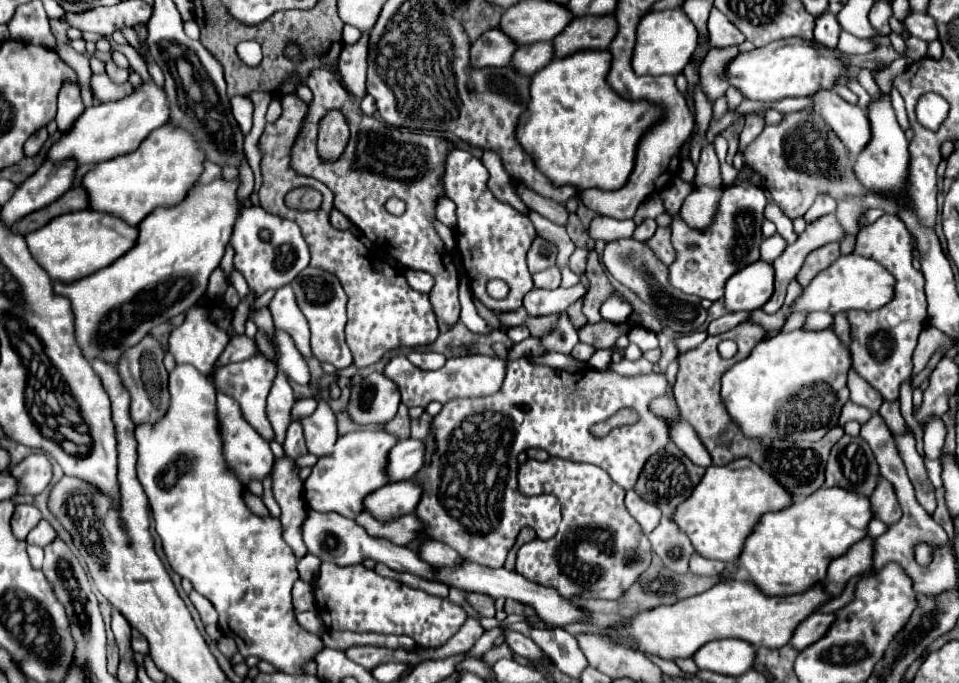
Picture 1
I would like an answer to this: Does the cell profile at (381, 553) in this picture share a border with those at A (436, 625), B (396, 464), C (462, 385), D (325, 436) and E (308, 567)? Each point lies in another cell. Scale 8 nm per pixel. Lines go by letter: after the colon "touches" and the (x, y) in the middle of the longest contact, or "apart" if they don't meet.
A: touches (341, 565)
B: apart
C: apart
D: apart
E: touches (315, 556)

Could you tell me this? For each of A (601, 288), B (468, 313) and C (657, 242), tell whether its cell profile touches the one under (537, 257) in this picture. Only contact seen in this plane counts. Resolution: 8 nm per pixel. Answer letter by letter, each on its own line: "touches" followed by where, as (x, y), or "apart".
A: apart
B: apart
C: apart

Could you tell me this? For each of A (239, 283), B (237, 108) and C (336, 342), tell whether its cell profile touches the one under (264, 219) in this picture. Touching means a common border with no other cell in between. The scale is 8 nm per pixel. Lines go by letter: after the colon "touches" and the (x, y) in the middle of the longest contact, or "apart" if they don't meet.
A: touches (242, 276)
B: apart
C: touches (298, 274)

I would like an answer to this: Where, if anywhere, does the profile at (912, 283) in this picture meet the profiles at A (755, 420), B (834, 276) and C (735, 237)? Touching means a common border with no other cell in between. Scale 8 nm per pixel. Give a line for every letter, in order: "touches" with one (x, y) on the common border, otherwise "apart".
A: touches (850, 354)
B: touches (886, 270)
C: apart

